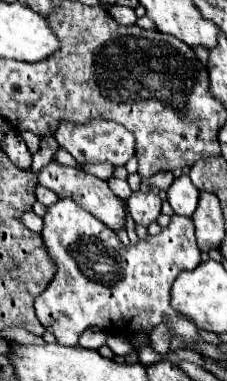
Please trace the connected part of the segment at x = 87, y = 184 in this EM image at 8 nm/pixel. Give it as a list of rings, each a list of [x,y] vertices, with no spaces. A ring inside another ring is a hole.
[[[50,163],[40,175],[38,175],[38,183],[56,191],[60,197],[68,197],[72,201],[76,201],[80,207],[84,207],[88,213],[92,213],[96,219],[100,219],[106,227],[110,227],[112,231],[118,231],[118,229],[124,229],[126,227],[126,209],[124,209],[124,201],[120,201],[108,187],[106,181],[94,177],[94,175],[88,175],[80,169],[74,169],[74,167],[64,167],[64,165],[58,165],[58,163]]]

